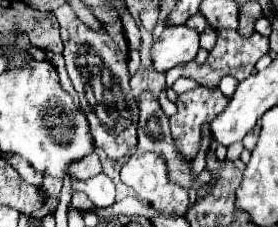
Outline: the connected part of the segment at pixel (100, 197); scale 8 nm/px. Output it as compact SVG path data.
M99 174L97 178L91 180L75 180L72 184L73 192L83 192L93 200L93 208L107 208L115 202L115 184L105 176Z

